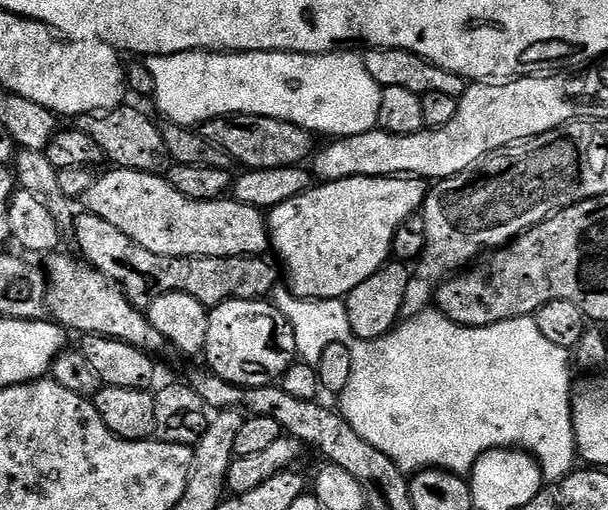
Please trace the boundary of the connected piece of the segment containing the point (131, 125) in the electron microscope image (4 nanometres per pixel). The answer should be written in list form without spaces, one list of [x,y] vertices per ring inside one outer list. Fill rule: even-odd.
[[[123,105],[112,111],[77,116],[76,127],[77,130],[88,133],[88,137],[100,145],[103,156],[107,160],[111,159],[115,168],[127,167],[140,173],[162,175],[171,166],[172,160],[168,145],[164,145],[162,127],[134,107]]]

